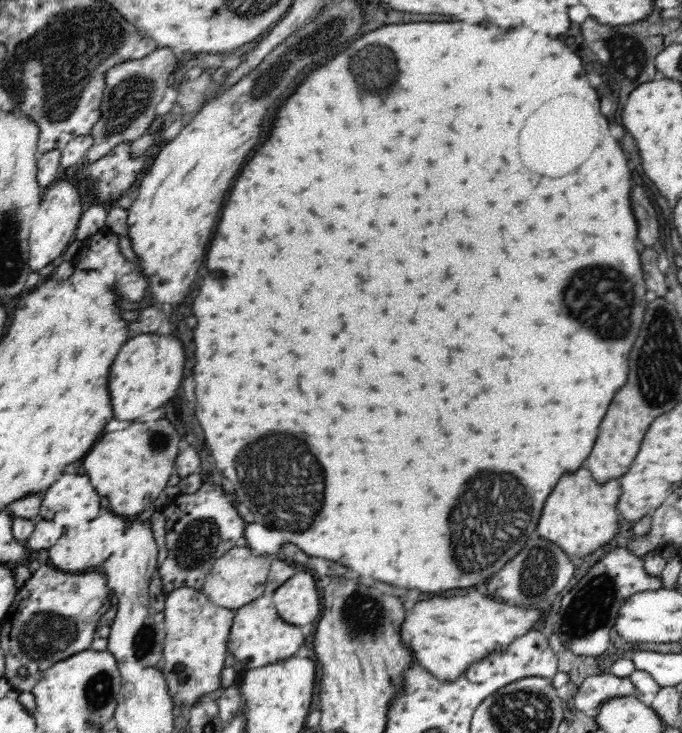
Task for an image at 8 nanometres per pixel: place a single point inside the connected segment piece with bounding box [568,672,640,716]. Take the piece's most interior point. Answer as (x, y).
(587, 697)

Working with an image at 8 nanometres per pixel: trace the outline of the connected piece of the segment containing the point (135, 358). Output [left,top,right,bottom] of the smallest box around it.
[110,334,184,420]

